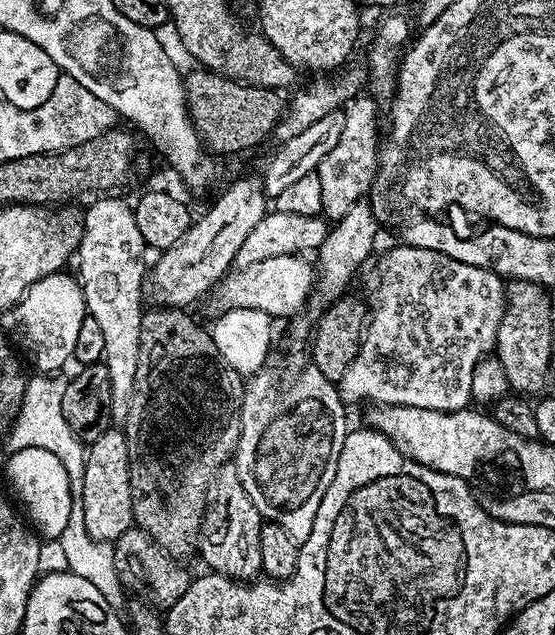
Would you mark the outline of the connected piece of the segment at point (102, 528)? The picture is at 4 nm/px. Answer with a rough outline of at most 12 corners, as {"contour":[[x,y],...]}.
{"contour":[[121,428],[89,442],[84,527],[113,543],[134,525]]}

